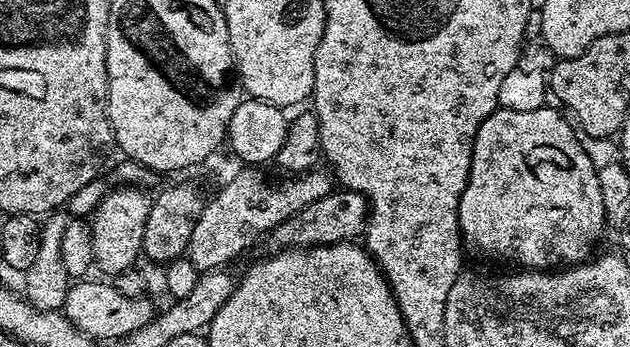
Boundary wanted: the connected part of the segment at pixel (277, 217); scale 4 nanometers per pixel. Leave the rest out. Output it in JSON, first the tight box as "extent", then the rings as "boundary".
{"extent":[186,167,334,274],"boundary":[[[240,167],[213,197],[205,200],[202,215],[198,215],[198,223],[194,223],[186,254],[199,274],[229,266],[234,257],[259,239],[260,233],[271,234],[274,227],[310,207],[314,199],[326,199],[334,188],[333,174],[324,167],[285,176],[285,181],[271,181],[264,172],[260,167]]]}

